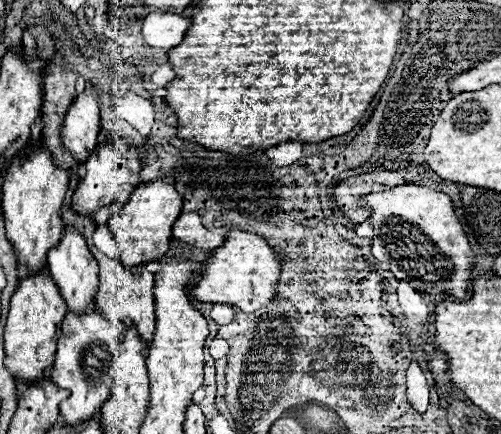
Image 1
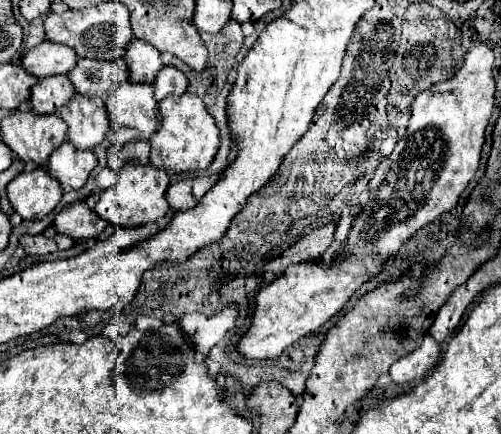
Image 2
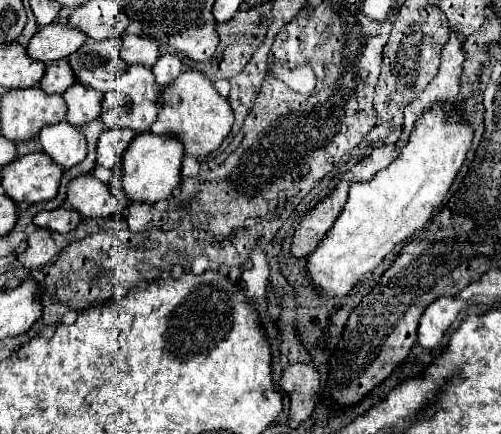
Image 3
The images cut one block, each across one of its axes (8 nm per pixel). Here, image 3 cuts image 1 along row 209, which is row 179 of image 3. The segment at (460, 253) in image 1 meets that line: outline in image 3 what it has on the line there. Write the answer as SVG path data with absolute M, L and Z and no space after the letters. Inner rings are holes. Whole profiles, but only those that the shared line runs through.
M436 104L416 122L408 144L390 166L366 182L350 186L350 196L342 214L318 248L308 256L308 272L314 286L324 292L324 298L346 296L366 272L374 270L384 260L386 254L416 230L424 228L446 198L470 144L472 128L464 124L460 112L454 110L454 116L446 118Z

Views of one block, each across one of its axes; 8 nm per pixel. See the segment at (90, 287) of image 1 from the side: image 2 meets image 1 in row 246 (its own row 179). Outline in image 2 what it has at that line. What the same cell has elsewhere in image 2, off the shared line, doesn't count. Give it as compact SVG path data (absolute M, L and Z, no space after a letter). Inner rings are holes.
M68 140L60 148L56 148L56 152L48 160L52 178L58 180L64 190L80 190L96 166L98 160L94 152L78 150Z

